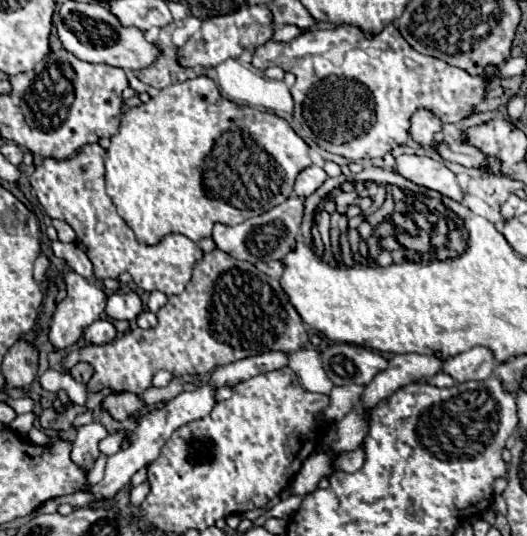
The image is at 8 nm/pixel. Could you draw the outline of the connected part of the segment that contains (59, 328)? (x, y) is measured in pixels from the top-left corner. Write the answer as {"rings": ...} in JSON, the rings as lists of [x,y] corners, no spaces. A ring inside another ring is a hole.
{"rings":[[[69,272],[67,274],[67,298],[63,302],[57,304],[57,310],[53,314],[53,318],[49,320],[49,340],[55,348],[71,348],[83,334],[83,330],[93,324],[95,320],[99,320],[99,316],[103,314],[107,304],[107,294],[95,284],[95,282],[87,282],[87,278]]]}

